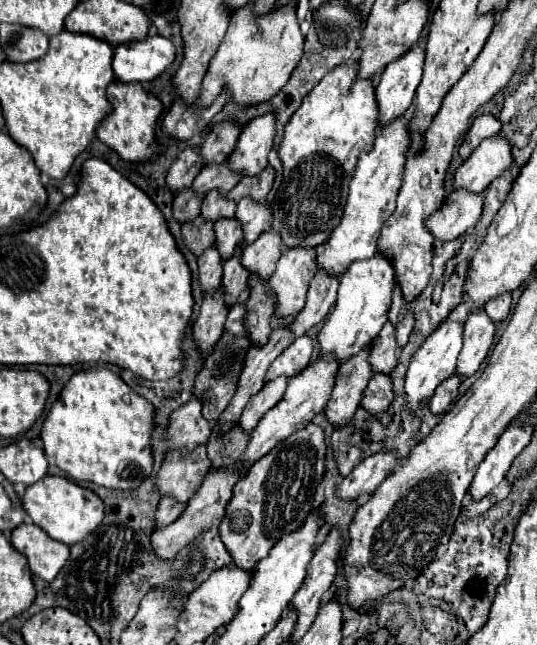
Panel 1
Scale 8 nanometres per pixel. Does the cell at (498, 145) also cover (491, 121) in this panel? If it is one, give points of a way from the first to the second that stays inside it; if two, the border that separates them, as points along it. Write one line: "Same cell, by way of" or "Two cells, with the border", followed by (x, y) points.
Two cells, with the border (464, 160), (468, 160), (468, 158), (474, 153), (474, 150), (477, 150), (478, 146), (480, 146), (480, 144), (486, 138), (501, 133)

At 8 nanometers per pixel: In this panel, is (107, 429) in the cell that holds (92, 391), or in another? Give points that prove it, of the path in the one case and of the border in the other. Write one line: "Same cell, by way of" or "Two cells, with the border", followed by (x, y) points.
Same cell, by way of (101, 413), (103, 427)

